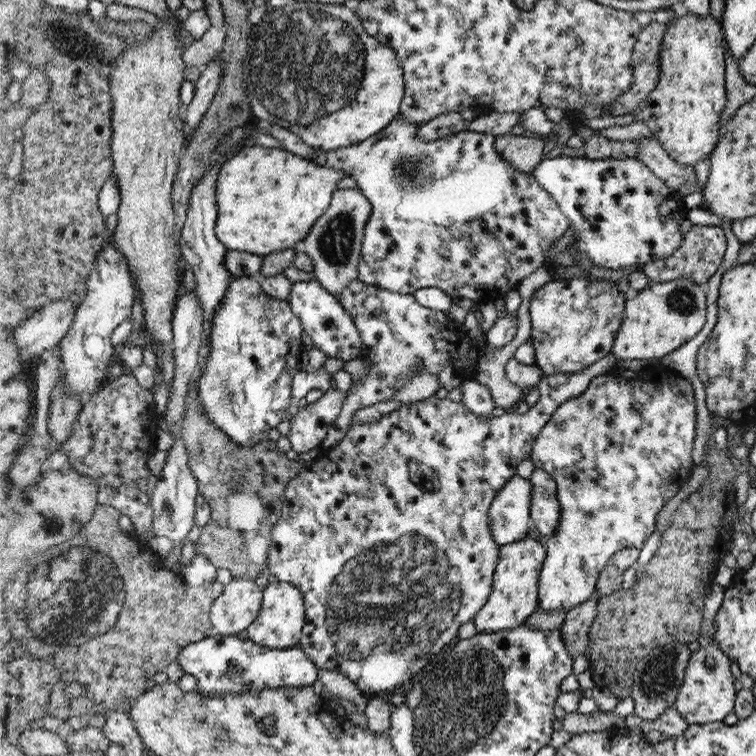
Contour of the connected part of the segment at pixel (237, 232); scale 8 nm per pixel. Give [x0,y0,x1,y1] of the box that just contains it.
[218,142,346,256]

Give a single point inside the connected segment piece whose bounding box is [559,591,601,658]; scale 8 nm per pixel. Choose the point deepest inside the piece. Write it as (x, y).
(575, 629)

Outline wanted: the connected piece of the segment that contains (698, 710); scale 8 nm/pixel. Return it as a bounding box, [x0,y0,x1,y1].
[674,643,736,724]

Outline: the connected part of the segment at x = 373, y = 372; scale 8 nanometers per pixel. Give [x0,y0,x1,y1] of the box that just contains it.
[320,278,476,451]

